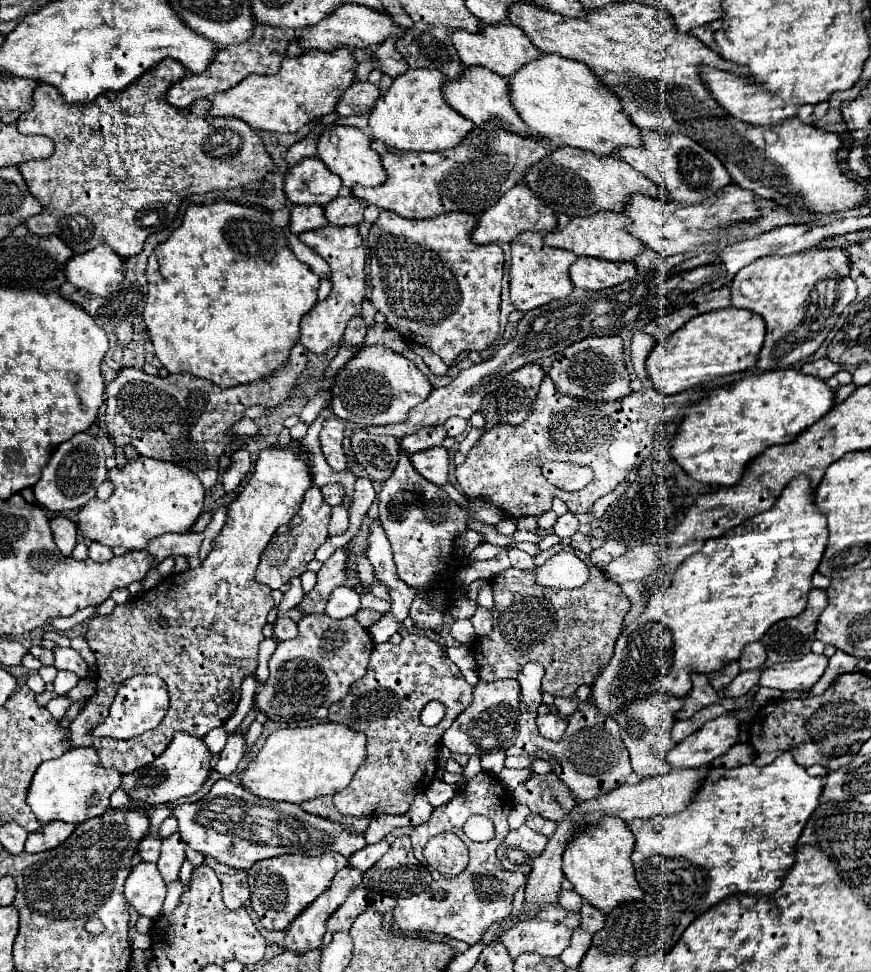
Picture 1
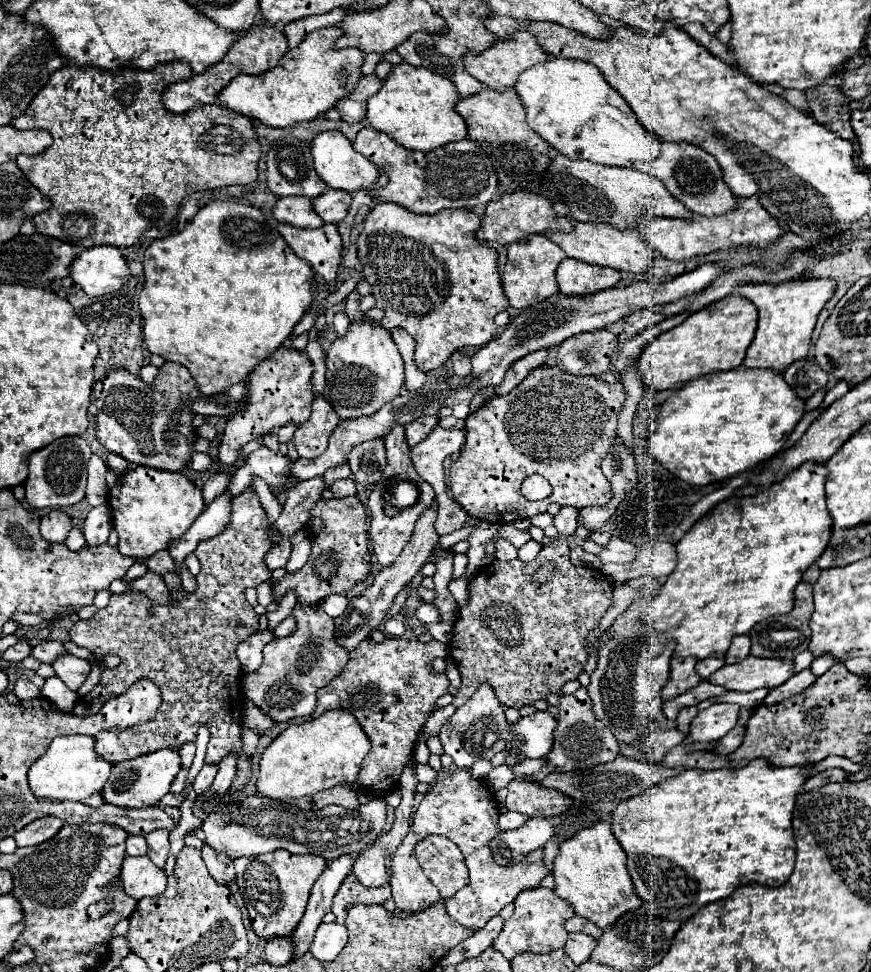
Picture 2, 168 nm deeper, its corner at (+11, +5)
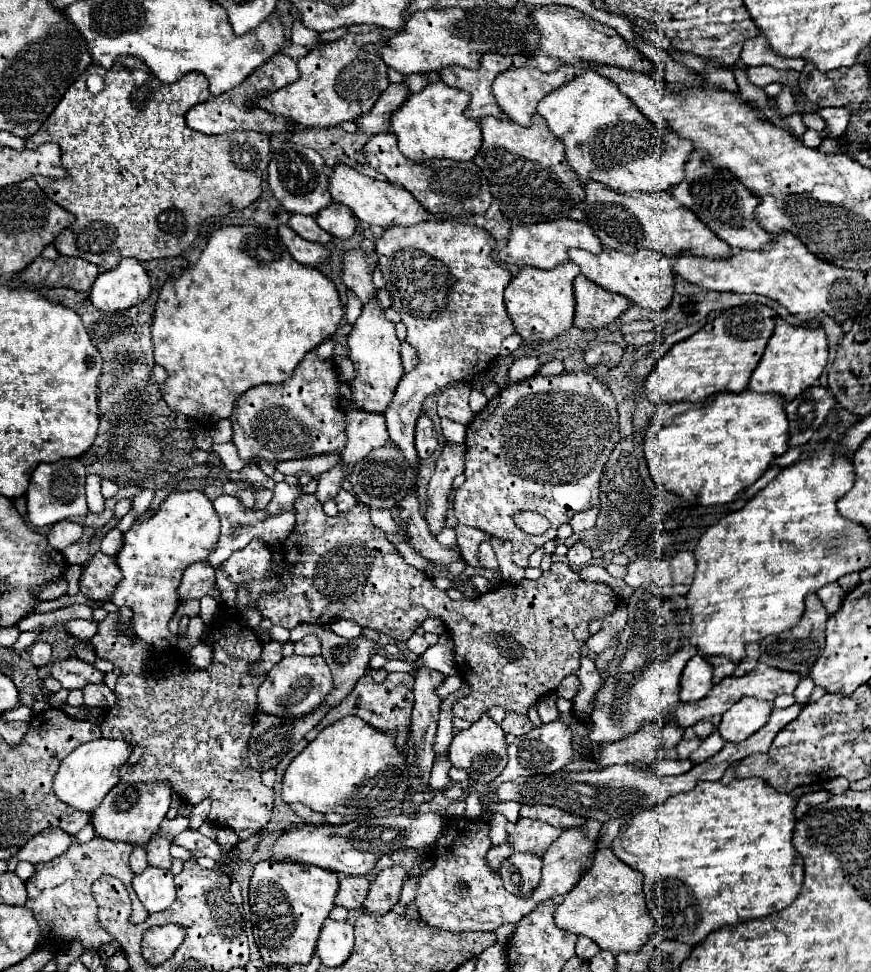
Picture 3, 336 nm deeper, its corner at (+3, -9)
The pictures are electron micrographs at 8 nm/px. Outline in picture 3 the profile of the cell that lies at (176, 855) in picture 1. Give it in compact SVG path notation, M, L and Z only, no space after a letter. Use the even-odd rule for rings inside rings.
M176 817L176 819L164 819L162 827L158 829L158 833L154 835L154 839L150 839L150 843L146 845L146 853L148 853L148 863L154 867L162 867L162 869L170 869L170 843L174 839L174 835L178 835L180 831L188 829L188 819L186 817Z

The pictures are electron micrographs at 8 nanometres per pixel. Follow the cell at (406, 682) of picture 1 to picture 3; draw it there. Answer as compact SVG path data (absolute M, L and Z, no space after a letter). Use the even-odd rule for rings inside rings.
M390 673L386 677L384 683L374 683L368 675L360 677L356 687L352 689L352 693L334 709L328 711L328 715L306 735L306 741L312 741L316 739L316 735L336 723L338 719L346 717L346 715L358 715L360 719L364 719L366 723L370 723L372 727L380 729L380 731L390 731L396 735L396 743L398 743L398 749L404 751L406 747L406 739L408 739L408 725L410 725L410 715L412 715L412 707L414 707L414 693L412 693L412 687L414 687L414 675L412 673Z

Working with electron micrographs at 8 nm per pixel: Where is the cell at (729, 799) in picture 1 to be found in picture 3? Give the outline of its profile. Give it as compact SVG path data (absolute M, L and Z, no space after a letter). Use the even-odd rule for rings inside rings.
M750 777L750 779L734 779L728 785L722 785L720 781L698 781L696 787L688 793L678 793L668 797L662 805L654 807L654 809L646 809L640 811L638 815L634 815L628 825L624 825L618 833L618 837L612 843L612 851L614 855L624 861L626 865L630 865L632 869L640 871L644 875L644 897L646 897L646 907L652 913L656 925L664 931L664 935L668 939L674 939L678 943L686 943L696 947L698 943L702 943L708 933L724 927L724 925L736 925L736 923L744 923L744 921L752 921L752 919L760 919L760 917L768 917L784 907L788 907L800 893L802 887L802 879L804 879L804 863L802 857L798 855L798 851L792 845L792 833L794 833L794 807L796 807L796 799L788 793L778 793L772 787L768 787L762 779L758 777Z

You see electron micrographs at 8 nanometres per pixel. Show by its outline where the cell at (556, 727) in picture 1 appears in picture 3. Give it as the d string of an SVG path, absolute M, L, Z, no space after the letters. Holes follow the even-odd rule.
M552 721L552 723L544 723L540 727L534 727L532 731L528 731L522 737L516 737L516 741L508 747L508 765L504 767L504 771L490 783L486 785L488 793L494 793L496 787L504 781L514 781L518 777L528 777L528 775L536 775L536 773L554 773L564 769L570 761L574 761L578 757L578 753L572 747L572 731L568 729L566 723Z

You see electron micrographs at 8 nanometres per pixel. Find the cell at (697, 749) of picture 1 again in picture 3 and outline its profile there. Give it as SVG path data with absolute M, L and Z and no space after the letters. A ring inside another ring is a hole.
M740 699L734 707L730 707L718 725L718 731L724 741L740 743L764 727L774 709L774 701L762 699Z

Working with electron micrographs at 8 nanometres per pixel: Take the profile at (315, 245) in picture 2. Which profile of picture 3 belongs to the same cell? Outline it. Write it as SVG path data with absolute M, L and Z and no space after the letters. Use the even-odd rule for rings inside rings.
M280 225L280 227L278 227L278 235L282 237L284 245L288 247L288 251L292 253L292 257L294 257L298 263L304 263L304 265L308 265L308 267L318 267L318 263L328 257L326 249L324 249L322 245L302 239L302 237L300 237L298 233L294 233L288 225Z

